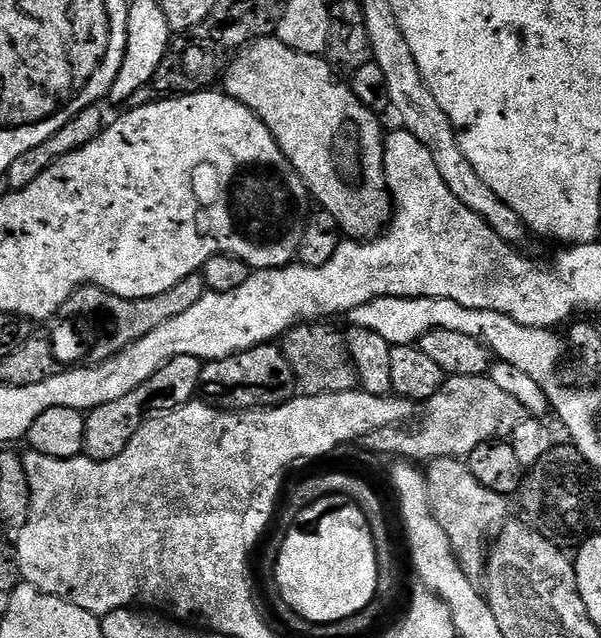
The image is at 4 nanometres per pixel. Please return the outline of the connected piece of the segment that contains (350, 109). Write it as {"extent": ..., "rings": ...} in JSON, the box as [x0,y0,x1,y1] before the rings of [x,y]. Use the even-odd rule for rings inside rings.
{"extent":[223,38,393,242],"rings":[[[258,38],[254,40],[253,43],[247,44],[244,48],[240,49],[240,51],[228,61],[228,64],[223,72],[223,80],[225,76],[223,91],[225,95],[235,98],[235,102],[243,102],[243,106],[250,108],[253,113],[268,126],[271,130],[271,134],[279,142],[279,150],[289,159],[291,166],[299,174],[299,178],[303,178],[305,188],[309,191],[310,197],[312,197],[316,203],[318,200],[318,202],[321,203],[318,205],[320,205],[324,211],[329,212],[331,218],[335,218],[335,222],[341,227],[341,231],[346,237],[364,242],[373,239],[374,236],[380,236],[393,215],[393,200],[389,197],[389,187],[385,181],[385,137],[387,132],[386,129],[381,129],[382,117],[378,115],[378,113],[367,110],[367,106],[363,106],[363,102],[359,102],[359,98],[355,98],[352,87],[350,87],[346,81],[345,84],[341,81],[344,79],[338,75],[333,65],[330,64],[324,56],[299,54],[299,50],[291,50],[291,46],[283,46],[283,42],[279,39]]]}

